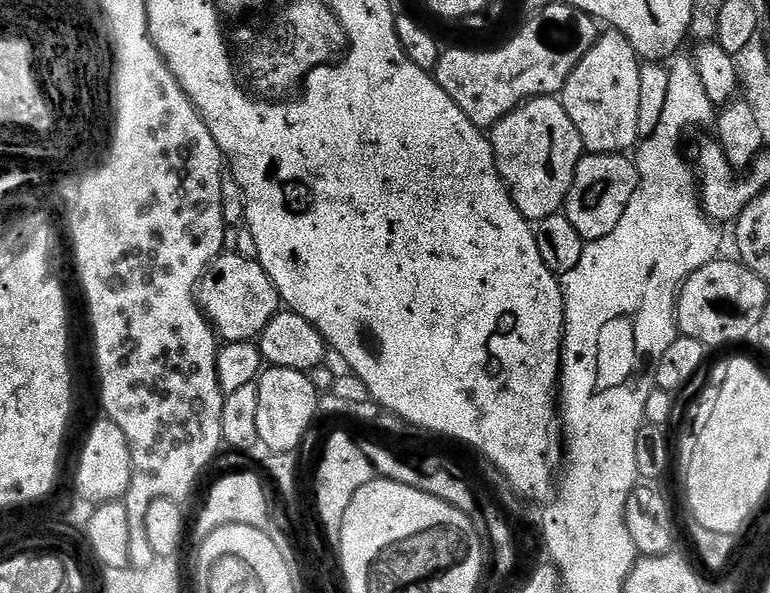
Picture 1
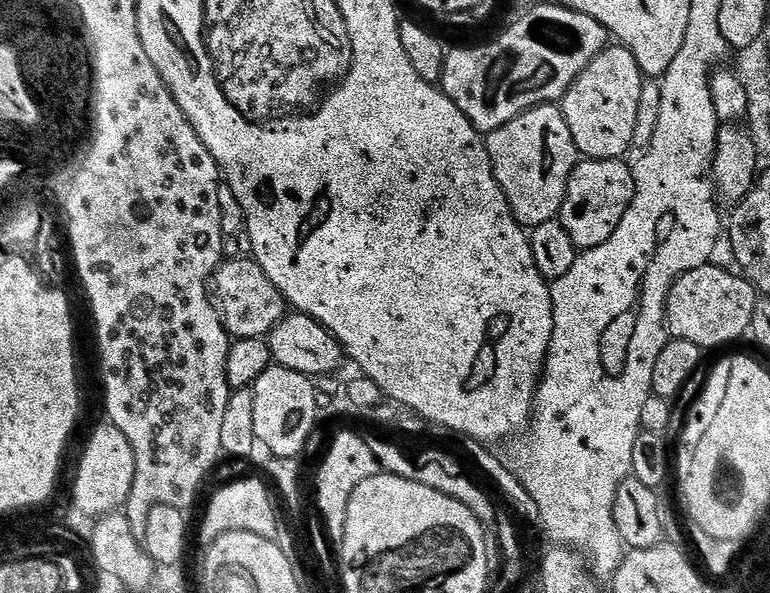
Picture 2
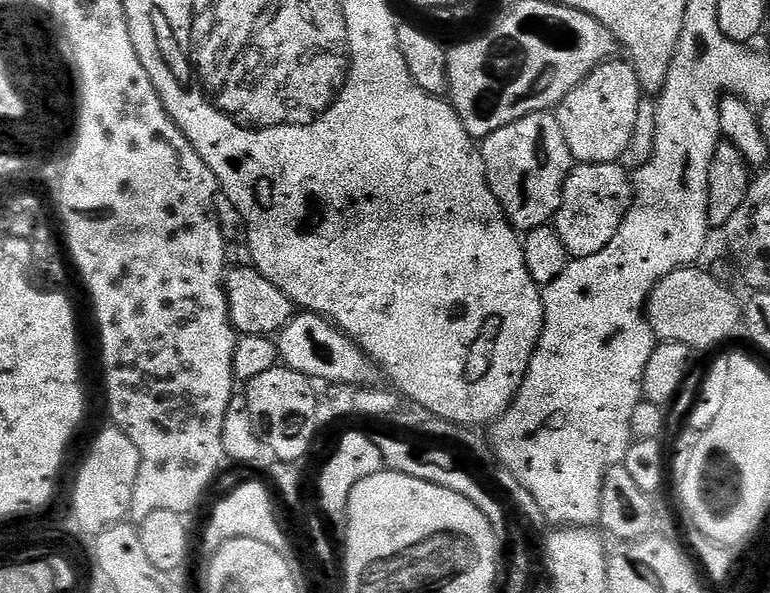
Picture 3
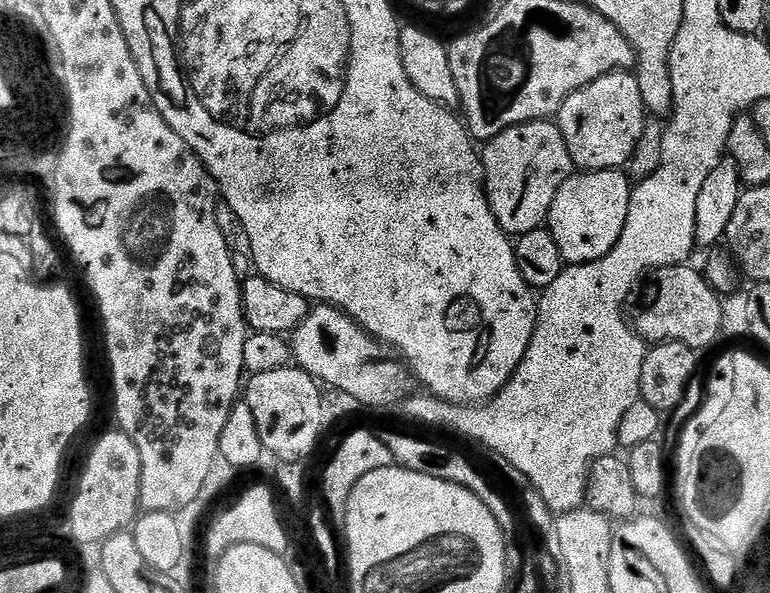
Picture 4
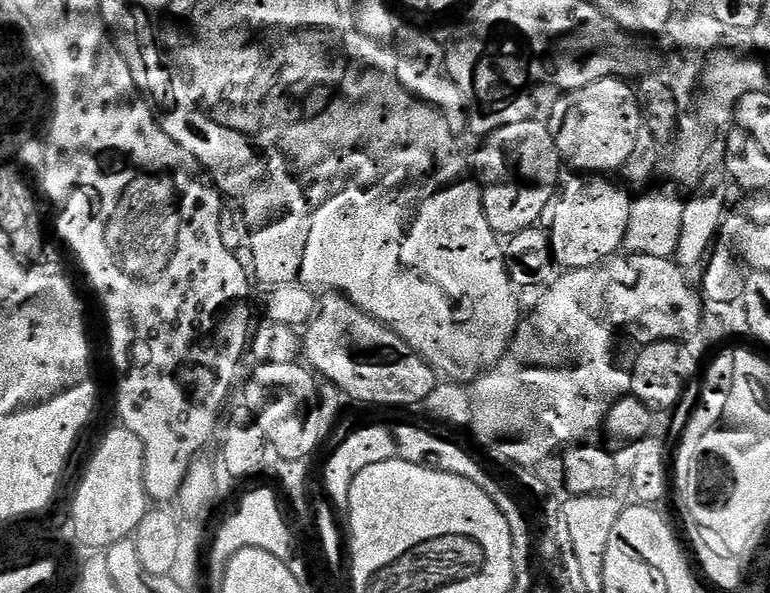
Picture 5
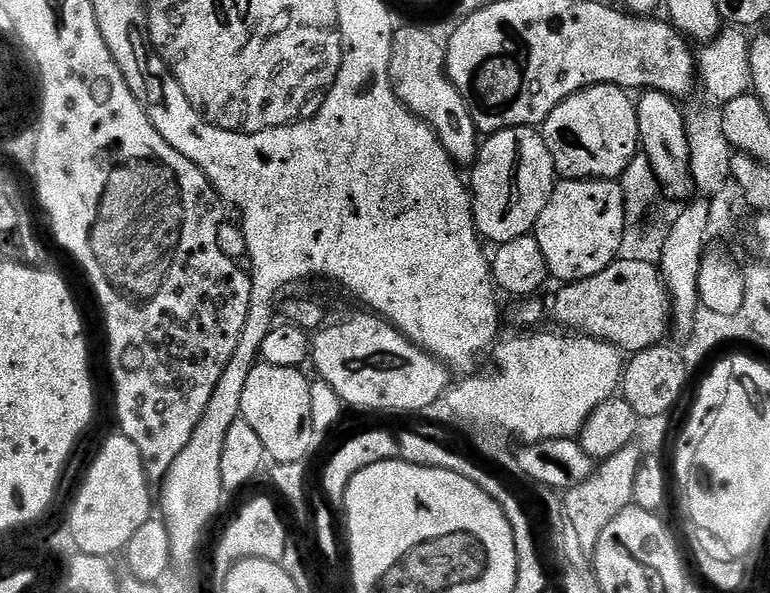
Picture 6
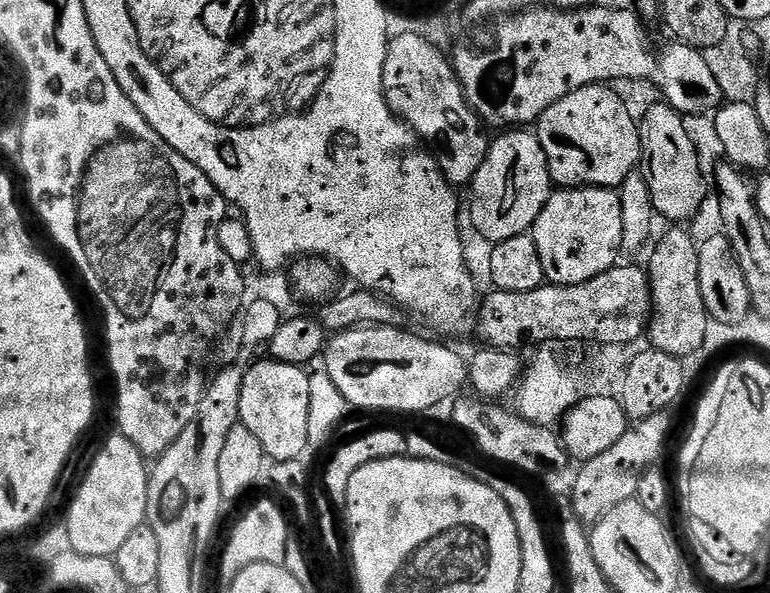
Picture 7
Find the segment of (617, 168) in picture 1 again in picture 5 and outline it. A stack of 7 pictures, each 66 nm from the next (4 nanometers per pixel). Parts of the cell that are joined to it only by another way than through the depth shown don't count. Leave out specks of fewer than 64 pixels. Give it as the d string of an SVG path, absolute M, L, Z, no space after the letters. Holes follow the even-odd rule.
M572 174L569 180L561 179L560 187L546 202L540 224L548 234L552 258L561 269L599 269L603 260L624 248L633 197L623 183L612 180L600 174Z

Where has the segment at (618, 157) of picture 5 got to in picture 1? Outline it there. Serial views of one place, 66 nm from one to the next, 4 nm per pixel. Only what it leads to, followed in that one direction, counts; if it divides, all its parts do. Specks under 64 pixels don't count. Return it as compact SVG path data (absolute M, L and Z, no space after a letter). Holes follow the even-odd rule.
M615 30L605 33L605 36L604 33L597 35L594 46L570 74L562 93L562 103L566 114L570 114L570 122L578 126L578 134L589 153L624 154L635 149L641 139L638 130L638 86L642 83L642 61L622 33Z

